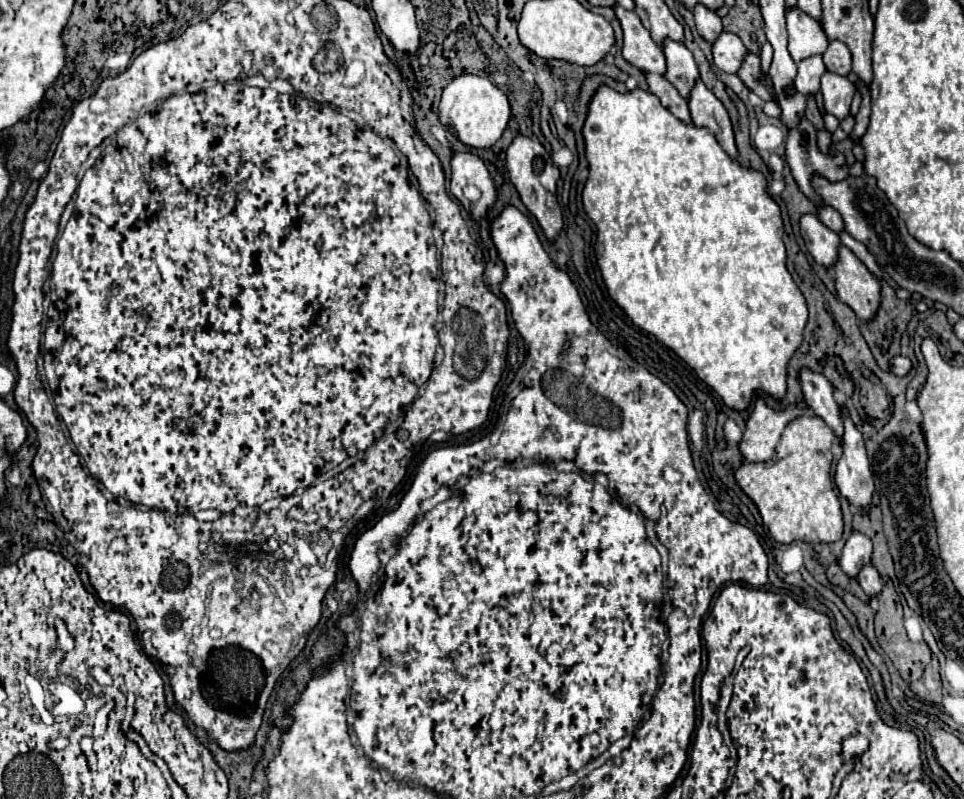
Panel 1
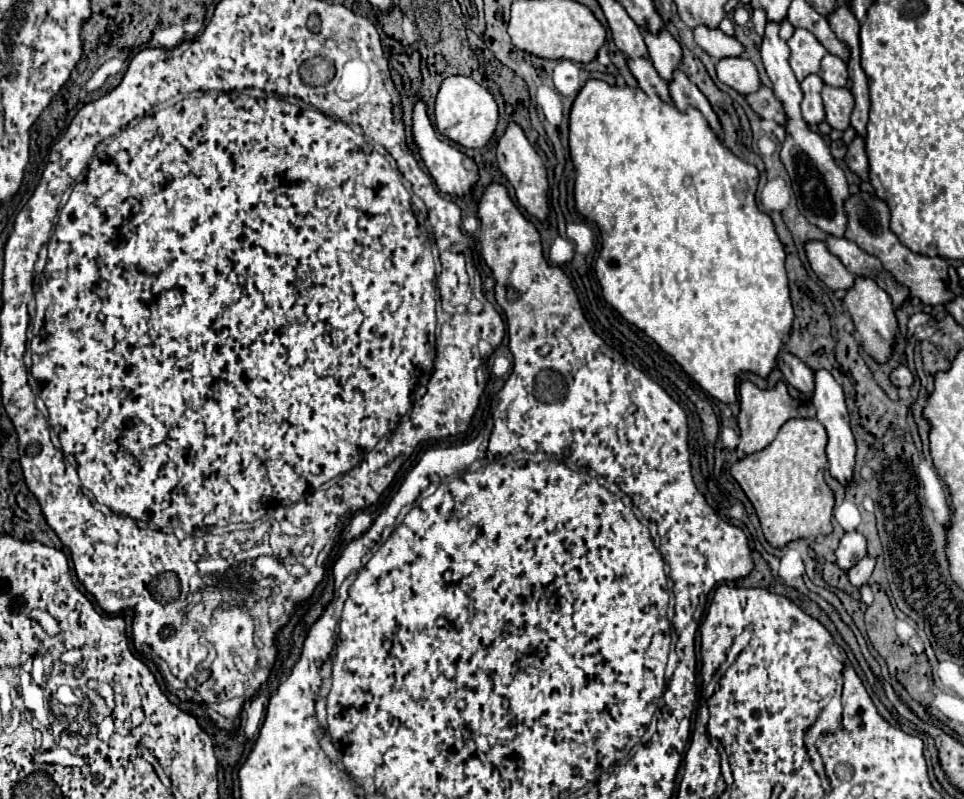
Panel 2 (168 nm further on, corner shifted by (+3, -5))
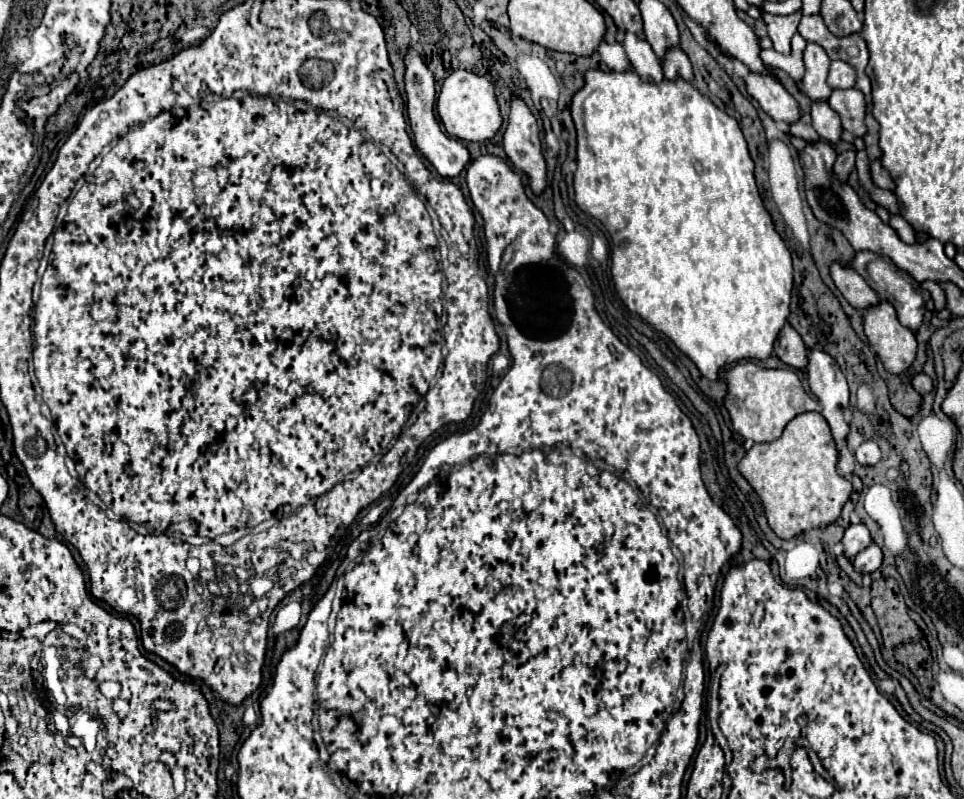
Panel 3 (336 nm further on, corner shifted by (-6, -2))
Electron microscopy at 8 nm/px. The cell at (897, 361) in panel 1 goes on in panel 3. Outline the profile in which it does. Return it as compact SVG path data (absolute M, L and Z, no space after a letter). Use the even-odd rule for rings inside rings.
M916 373L912 377L912 387L920 393L920 395L926 395L932 391L932 379L926 375L926 373Z

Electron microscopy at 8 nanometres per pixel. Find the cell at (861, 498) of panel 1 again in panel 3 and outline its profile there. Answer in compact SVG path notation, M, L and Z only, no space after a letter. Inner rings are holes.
M824 351L808 353L808 383L810 391L822 403L822 415L828 421L836 449L846 445L850 425L844 419L844 409L850 405L850 389L838 363Z

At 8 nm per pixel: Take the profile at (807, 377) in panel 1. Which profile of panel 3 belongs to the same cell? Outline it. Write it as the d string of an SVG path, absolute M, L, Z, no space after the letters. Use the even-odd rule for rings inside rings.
M784 325L784 329L780 331L780 337L778 337L778 341L776 341L776 345L774 345L774 353L786 363L786 365L790 365L790 367L794 367L794 369L806 369L808 367L808 359L806 359L806 355L808 355L808 349L806 349L806 345L804 345L804 341L802 341L802 337L792 329L792 325Z

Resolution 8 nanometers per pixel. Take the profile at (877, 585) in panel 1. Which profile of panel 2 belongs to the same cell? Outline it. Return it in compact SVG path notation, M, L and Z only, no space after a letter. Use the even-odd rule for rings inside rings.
M871 556L861 558L861 560L847 572L849 582L851 582L855 588L861 588L863 584L867 584L867 580L869 580L869 576L871 576L871 572L873 572L873 566L875 566L875 560L873 560Z

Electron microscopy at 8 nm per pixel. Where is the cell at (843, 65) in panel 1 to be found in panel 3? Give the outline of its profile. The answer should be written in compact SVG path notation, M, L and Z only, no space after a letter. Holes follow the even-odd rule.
M832 61L830 63L830 73L828 73L828 85L832 89L850 89L854 87L856 81L856 71L852 65L846 61Z

